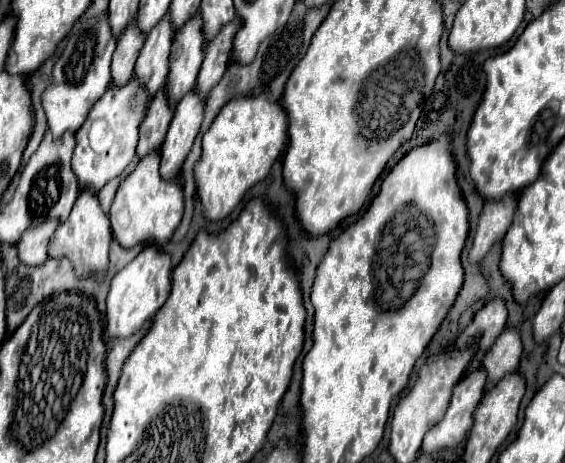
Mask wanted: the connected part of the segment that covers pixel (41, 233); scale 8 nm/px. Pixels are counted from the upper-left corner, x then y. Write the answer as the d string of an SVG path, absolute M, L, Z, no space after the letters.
M44 222L42 226L30 228L22 234L20 242L16 244L18 248L18 260L20 264L26 266L38 266L42 262L46 262L48 258L48 242L52 232L56 230L60 222Z

